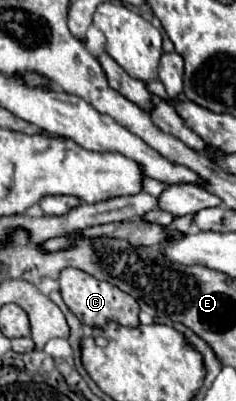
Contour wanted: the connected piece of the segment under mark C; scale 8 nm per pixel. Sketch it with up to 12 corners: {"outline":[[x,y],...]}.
{"outline":[[77,268],[59,276],[83,324],[139,324],[137,300]]}

